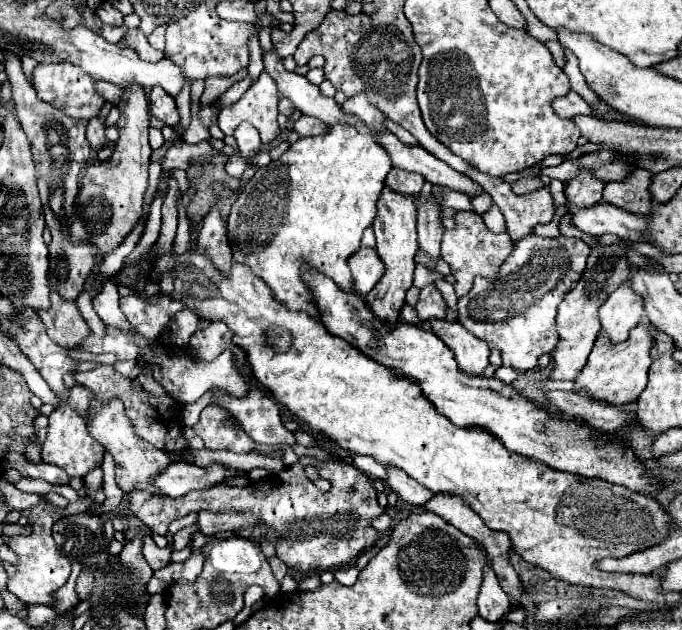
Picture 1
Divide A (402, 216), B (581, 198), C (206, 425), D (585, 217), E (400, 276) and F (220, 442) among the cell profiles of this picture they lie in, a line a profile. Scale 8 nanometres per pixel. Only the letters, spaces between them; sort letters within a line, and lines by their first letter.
A E
B
C F
D

